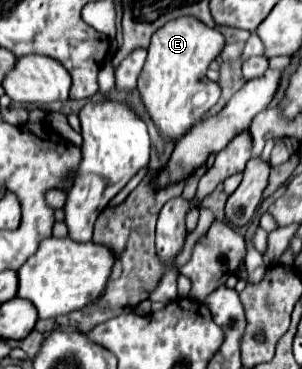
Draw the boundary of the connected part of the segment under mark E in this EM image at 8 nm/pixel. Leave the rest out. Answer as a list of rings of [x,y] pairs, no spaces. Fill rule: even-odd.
[[[192,17],[168,21],[152,35],[148,59],[138,77],[138,91],[152,123],[164,139],[182,137],[218,103],[222,89],[206,77],[206,71],[208,63],[220,55],[222,47],[224,37]]]

